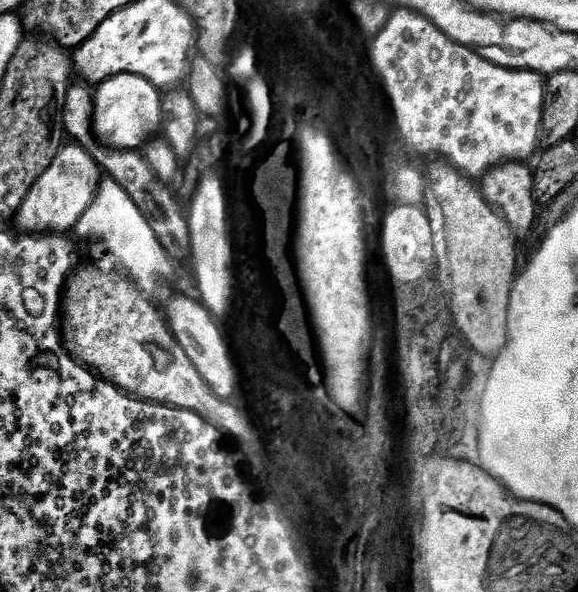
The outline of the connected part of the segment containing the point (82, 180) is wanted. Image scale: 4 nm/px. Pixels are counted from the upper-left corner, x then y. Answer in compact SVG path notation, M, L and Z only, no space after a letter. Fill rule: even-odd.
M75 143L65 144L54 163L46 167L42 179L30 187L30 195L26 195L26 203L22 203L18 214L18 222L24 228L21 230L28 235L64 235L75 230L96 194L96 173L98 175L98 167L88 150Z

